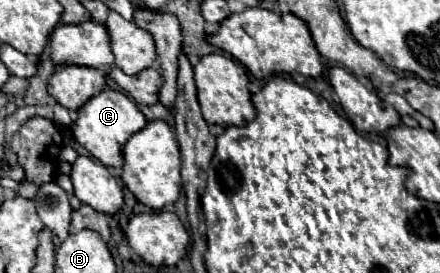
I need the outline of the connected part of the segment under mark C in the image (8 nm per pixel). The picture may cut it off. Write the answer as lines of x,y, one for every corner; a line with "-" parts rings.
105,89
99,95
91,97
79,111
75,121
75,139
103,165
107,167
123,167
123,145
125,141
141,131
147,125
145,115
139,111
137,103
131,101
125,93
115,89

